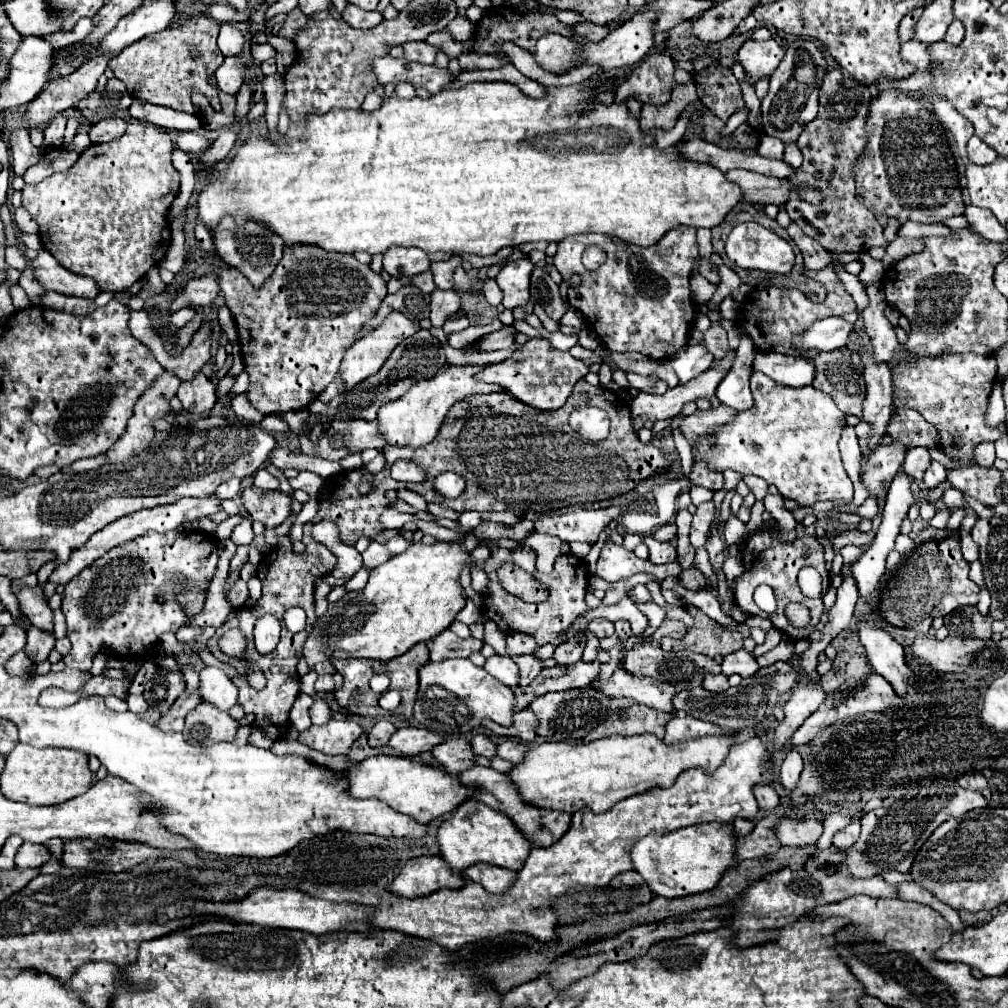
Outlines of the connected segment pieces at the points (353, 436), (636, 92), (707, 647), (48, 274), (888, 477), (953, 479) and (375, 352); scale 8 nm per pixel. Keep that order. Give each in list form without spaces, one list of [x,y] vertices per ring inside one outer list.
[[[334,419],[334,423],[330,423],[324,429],[324,435],[320,437],[320,445],[316,449],[302,445],[302,451],[322,459],[340,461],[368,447],[374,447],[376,451],[382,451],[386,447],[386,439],[378,429],[378,419],[374,421]]]
[[[654,51],[640,65],[632,69],[628,81],[624,81],[616,91],[616,101],[634,95],[642,103],[664,105],[678,83],[674,81],[674,61],[666,53]]]
[[[686,607],[686,611],[696,619],[696,627],[688,629],[684,639],[664,637],[660,641],[664,651],[690,650],[708,655],[708,657],[716,657],[716,655],[724,657],[730,651],[738,651],[743,648],[744,637],[738,631],[735,631],[734,641],[730,640],[730,631],[714,625],[712,619],[706,617],[700,609]]]
[[[44,249],[38,253],[36,259],[32,259],[32,267],[40,285],[50,291],[86,299],[94,299],[98,293],[102,293],[100,285],[94,279],[70,273]]]
[[[892,443],[892,445],[880,445],[868,459],[868,471],[862,477],[864,487],[870,495],[876,495],[878,499],[884,497],[884,483],[890,483],[898,469],[902,467],[902,461],[906,457],[906,445]]]
[[[970,465],[962,469],[952,469],[948,471],[948,483],[954,489],[986,503],[988,507],[1004,503],[1004,497],[996,495],[996,489],[1004,483],[1004,477],[1002,471],[998,471],[994,465],[992,467]]]
[[[400,311],[390,313],[380,327],[376,327],[370,335],[358,339],[358,341],[346,351],[344,361],[342,361],[342,367],[340,367],[336,379],[330,383],[330,387],[326,387],[326,391],[322,391],[322,395],[320,395],[318,399],[324,401],[324,403],[328,403],[328,401],[332,401],[332,399],[338,395],[338,391],[340,391],[342,387],[344,387],[344,389],[352,389],[352,387],[356,387],[358,383],[362,383],[364,379],[368,379],[370,375],[374,375],[374,373],[384,365],[384,361],[390,357],[390,353],[392,353],[406,337],[410,337],[410,335],[414,335],[414,333],[418,333],[418,331],[420,331],[420,325],[418,325],[416,319],[408,319],[408,317],[402,315]]]

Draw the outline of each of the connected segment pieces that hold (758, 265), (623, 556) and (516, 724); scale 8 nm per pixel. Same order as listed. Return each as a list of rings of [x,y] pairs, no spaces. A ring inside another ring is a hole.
[[[738,223],[725,242],[725,253],[738,267],[786,274],[794,265],[788,241],[758,223]]]
[[[610,541],[604,543],[596,565],[596,575],[604,581],[620,581],[636,573],[652,573],[664,580],[670,576],[678,578],[681,572],[682,567],[678,562],[657,565],[650,561],[642,561],[632,551],[626,551],[624,547]]]
[[[522,709],[514,715],[512,719],[512,725],[510,727],[502,727],[494,721],[482,721],[482,727],[488,729],[490,733],[494,735],[502,735],[502,737],[516,737],[524,743],[532,743],[536,739],[536,727],[538,727],[538,721],[534,719],[534,713],[530,709]]]

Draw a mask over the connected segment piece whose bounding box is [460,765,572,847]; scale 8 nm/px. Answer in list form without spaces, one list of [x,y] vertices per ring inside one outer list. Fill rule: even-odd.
[[[472,767],[470,771],[464,771],[460,773],[460,779],[462,783],[476,783],[476,793],[474,793],[474,799],[506,813],[514,823],[516,827],[526,835],[526,839],[532,843],[532,845],[552,845],[554,841],[558,841],[570,827],[570,821],[572,821],[572,815],[570,813],[564,813],[564,811],[548,811],[548,809],[540,809],[540,807],[534,807],[530,803],[526,803],[520,793],[516,791],[516,785],[504,775],[504,773],[498,773],[490,767]]]

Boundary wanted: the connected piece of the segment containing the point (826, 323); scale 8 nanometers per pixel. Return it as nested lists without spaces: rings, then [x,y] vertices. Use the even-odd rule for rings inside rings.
[[[826,317],[822,321],[816,321],[802,337],[794,337],[794,345],[798,349],[834,351],[848,343],[852,331],[854,323],[848,323],[842,317]]]

